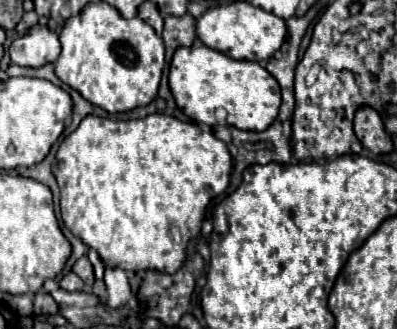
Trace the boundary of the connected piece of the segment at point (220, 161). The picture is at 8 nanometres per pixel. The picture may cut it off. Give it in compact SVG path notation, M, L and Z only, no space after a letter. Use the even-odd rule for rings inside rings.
M164 113L130 121L86 115L78 129L60 143L56 158L52 172L60 189L60 211L66 227L90 249L98 251L106 265L134 273L148 269L174 273L182 267L188 241L200 233L208 203L224 193L232 171L228 145L220 141L210 127L180 121ZM171 226L179 228L181 239L175 240L168 233Z

